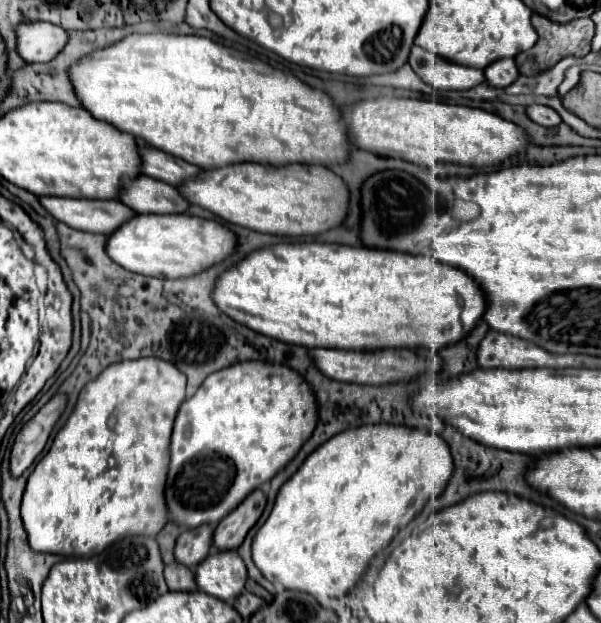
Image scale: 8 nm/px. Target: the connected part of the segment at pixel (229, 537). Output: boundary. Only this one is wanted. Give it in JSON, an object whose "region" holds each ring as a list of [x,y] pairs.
{"region":[[[254,490],[238,508],[234,508],[214,530],[214,546],[218,550],[236,550],[250,528],[258,522],[266,508],[266,494],[262,490]]]}

